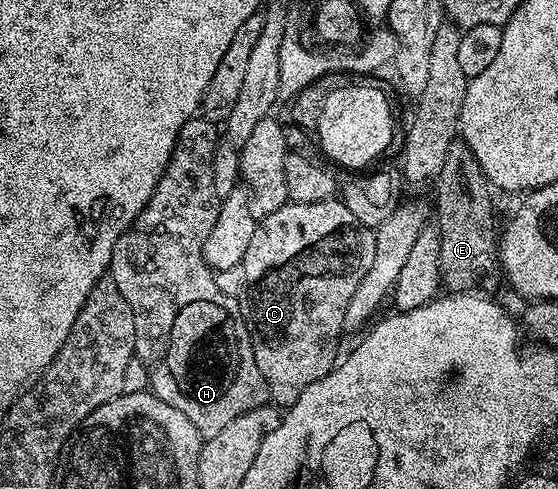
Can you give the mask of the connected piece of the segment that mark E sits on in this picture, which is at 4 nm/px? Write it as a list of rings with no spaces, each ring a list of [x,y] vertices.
[[[455,138],[452,146],[446,151],[444,166],[433,181],[432,189],[438,195],[438,221],[436,227],[440,234],[440,274],[442,284],[450,292],[464,292],[475,287],[478,276],[490,276],[496,272],[496,228],[494,232],[494,204],[490,201],[492,185],[482,173],[480,162],[472,150],[460,138]]]

